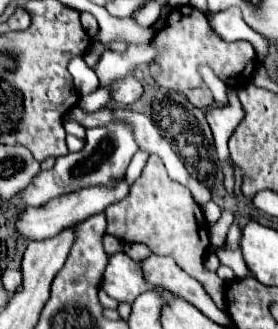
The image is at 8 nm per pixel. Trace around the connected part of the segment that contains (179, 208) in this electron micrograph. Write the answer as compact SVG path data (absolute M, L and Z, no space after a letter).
M151 155L147 165L141 171L141 177L133 183L131 193L113 205L105 209L107 215L107 233L115 235L117 239L125 243L147 243L153 253L173 257L175 263L191 277L195 277L205 291L211 295L211 299L217 303L217 307L225 309L225 283L217 277L217 273L211 273L203 267L203 257L209 247L209 233L205 225L205 217L191 197L189 189L181 183L173 181L165 165L159 157Z

